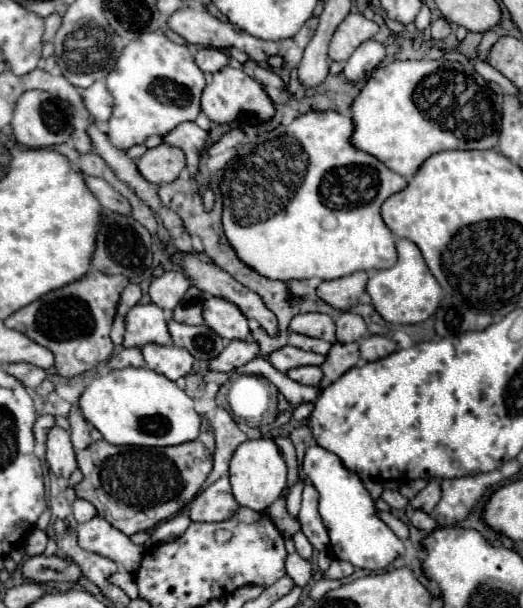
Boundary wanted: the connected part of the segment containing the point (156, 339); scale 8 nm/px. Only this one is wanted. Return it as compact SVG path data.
M139 303L125 315L125 341L123 347L139 347L145 343L173 345L167 331L165 311L153 303Z

